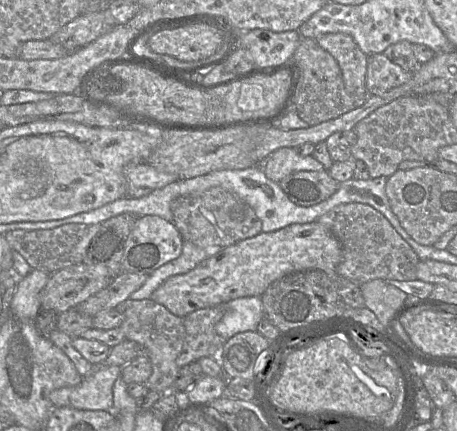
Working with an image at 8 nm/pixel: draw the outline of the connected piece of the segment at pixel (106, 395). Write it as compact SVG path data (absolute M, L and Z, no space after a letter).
M95 366L79 385L52 391L50 401L56 408L112 412L113 386L121 370L120 366Z

